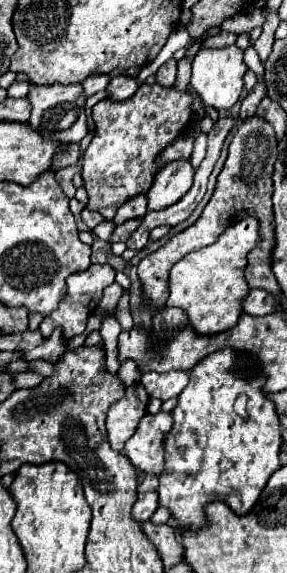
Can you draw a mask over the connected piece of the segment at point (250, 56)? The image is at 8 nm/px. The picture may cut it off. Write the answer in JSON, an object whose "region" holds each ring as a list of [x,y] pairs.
{"region":[[[250,45],[248,49],[244,49],[244,61],[246,61],[246,65],[248,65],[252,71],[256,71],[256,75],[258,75],[258,79],[260,79],[260,77],[262,77],[262,63],[260,63],[258,53],[254,51],[252,45]]]}

